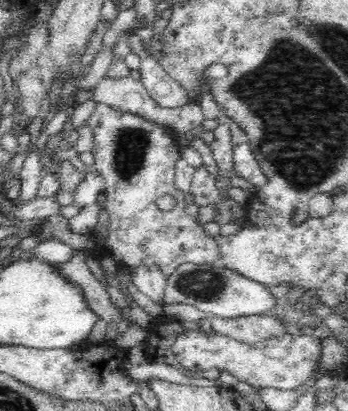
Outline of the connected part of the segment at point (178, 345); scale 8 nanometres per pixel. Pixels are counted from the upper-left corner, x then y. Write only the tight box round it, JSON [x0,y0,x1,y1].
[172,329,322,391]

